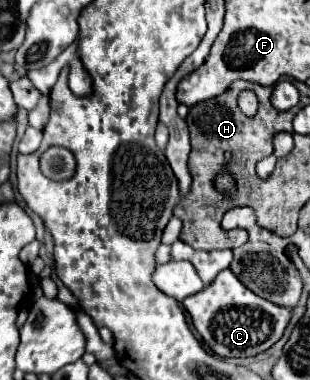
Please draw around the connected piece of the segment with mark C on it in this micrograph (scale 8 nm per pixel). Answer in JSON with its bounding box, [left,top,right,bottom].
[183,269,291,357]

